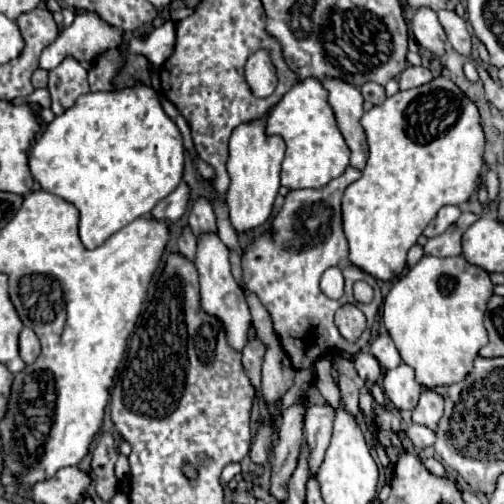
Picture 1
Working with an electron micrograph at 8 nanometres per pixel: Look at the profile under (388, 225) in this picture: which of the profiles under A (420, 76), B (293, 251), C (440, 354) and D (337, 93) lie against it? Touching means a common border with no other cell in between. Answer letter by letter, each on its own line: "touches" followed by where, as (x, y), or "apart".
A: touches (419, 86)
B: touches (345, 234)
C: touches (400, 275)
D: touches (365, 140)

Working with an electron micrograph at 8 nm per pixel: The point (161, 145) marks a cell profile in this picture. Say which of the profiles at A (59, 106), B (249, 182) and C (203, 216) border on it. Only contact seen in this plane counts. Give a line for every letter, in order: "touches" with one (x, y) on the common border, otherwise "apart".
A: touches (73, 104)
B: apart
C: apart

